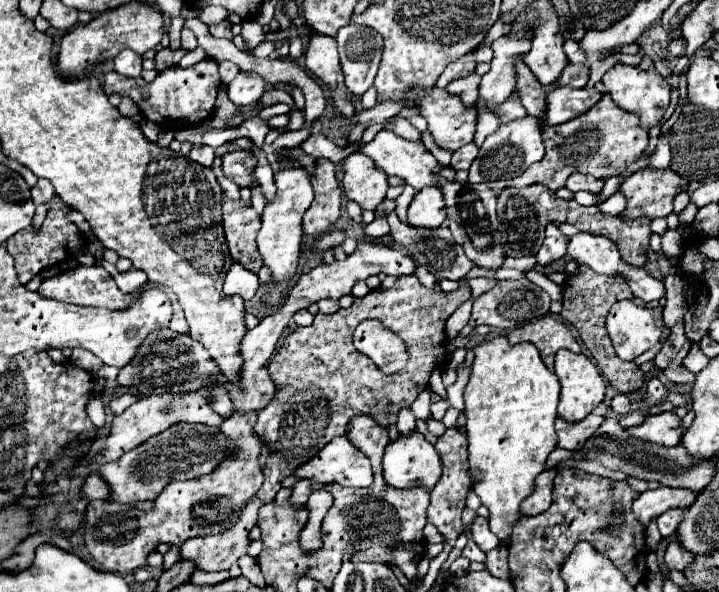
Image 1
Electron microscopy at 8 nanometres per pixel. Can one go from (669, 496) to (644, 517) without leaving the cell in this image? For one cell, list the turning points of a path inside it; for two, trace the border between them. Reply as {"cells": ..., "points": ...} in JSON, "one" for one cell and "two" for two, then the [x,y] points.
{"cells":"one","points":[[660,506]]}

